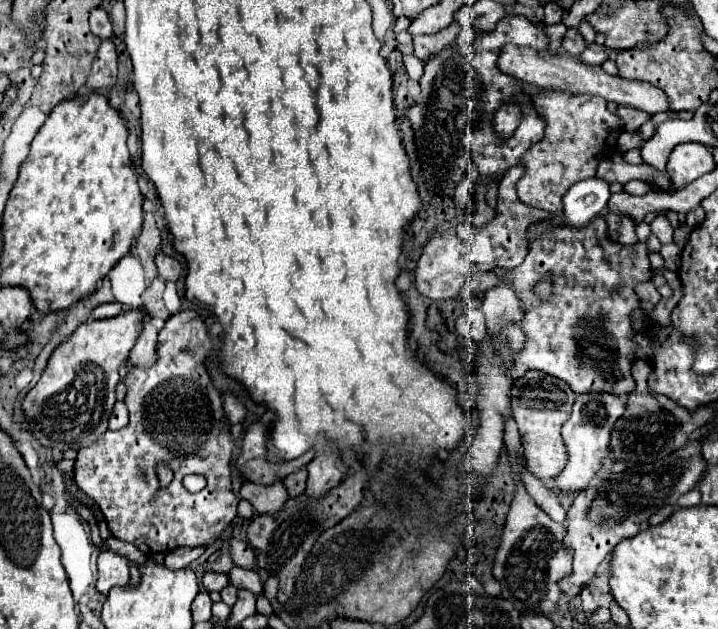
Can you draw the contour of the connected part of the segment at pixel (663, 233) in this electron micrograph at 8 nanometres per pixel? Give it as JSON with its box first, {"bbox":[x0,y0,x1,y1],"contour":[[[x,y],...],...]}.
{"bbox":[650,214,674,244],"contour":[[[660,214],[660,216],[650,224],[650,228],[652,228],[652,234],[656,234],[656,236],[660,238],[662,244],[670,244],[670,242],[672,242],[672,232],[674,232],[674,228],[670,226],[670,222],[668,222],[668,218],[666,218],[664,214]]]}

